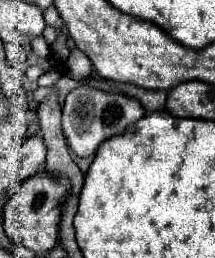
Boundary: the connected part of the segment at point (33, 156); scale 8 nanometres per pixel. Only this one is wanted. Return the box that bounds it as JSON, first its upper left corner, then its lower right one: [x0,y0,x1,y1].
[19,133,45,181]

